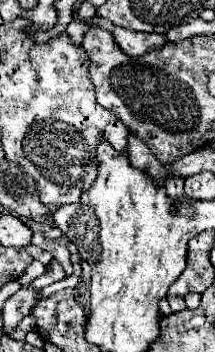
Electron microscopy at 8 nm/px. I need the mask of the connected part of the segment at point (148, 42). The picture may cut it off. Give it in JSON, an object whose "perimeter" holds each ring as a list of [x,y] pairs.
{"perimeter":[[[93,16],[93,18],[85,20],[85,24],[91,24],[91,26],[97,26],[97,28],[103,28],[103,30],[109,30],[115,36],[119,48],[123,48],[123,52],[127,56],[143,56],[143,54],[147,54],[151,50],[161,48],[167,42],[167,36],[165,34],[147,34],[147,32],[119,28],[115,24],[109,24],[109,20],[105,20],[101,16]]]}

